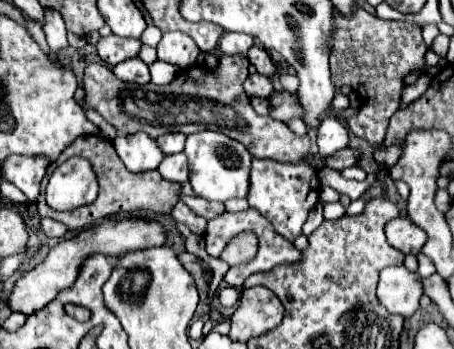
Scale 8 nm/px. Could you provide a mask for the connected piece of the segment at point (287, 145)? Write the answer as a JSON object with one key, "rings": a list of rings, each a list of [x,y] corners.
{"rings":[[[222,56],[220,68],[206,70],[190,66],[176,74],[176,80],[166,86],[156,84],[126,84],[104,64],[90,64],[84,72],[86,108],[94,108],[108,124],[120,134],[146,132],[150,138],[158,138],[168,132],[194,134],[202,130],[222,132],[246,146],[254,158],[270,158],[276,162],[300,162],[310,152],[310,138],[296,136],[284,122],[260,116],[250,106],[250,100],[242,88],[248,78],[246,56]]]}

